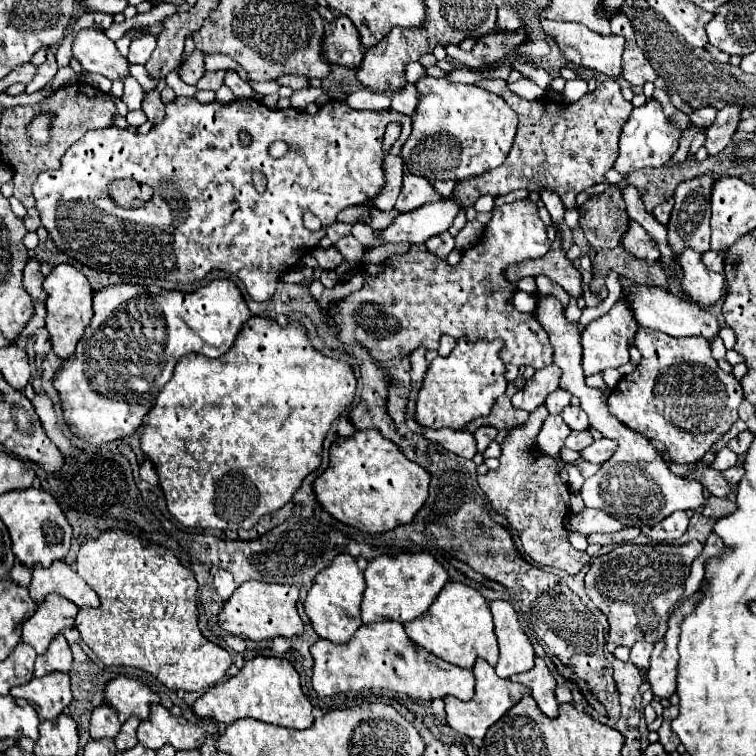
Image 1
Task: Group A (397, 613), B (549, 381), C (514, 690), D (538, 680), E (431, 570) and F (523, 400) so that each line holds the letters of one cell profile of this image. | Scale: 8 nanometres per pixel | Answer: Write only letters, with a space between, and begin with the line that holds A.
A E
B F
C
D

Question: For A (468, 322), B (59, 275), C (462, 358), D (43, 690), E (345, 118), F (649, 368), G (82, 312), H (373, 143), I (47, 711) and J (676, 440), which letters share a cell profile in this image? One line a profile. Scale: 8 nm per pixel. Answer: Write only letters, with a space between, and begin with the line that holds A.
A
B G
C
D I
E H
F J

